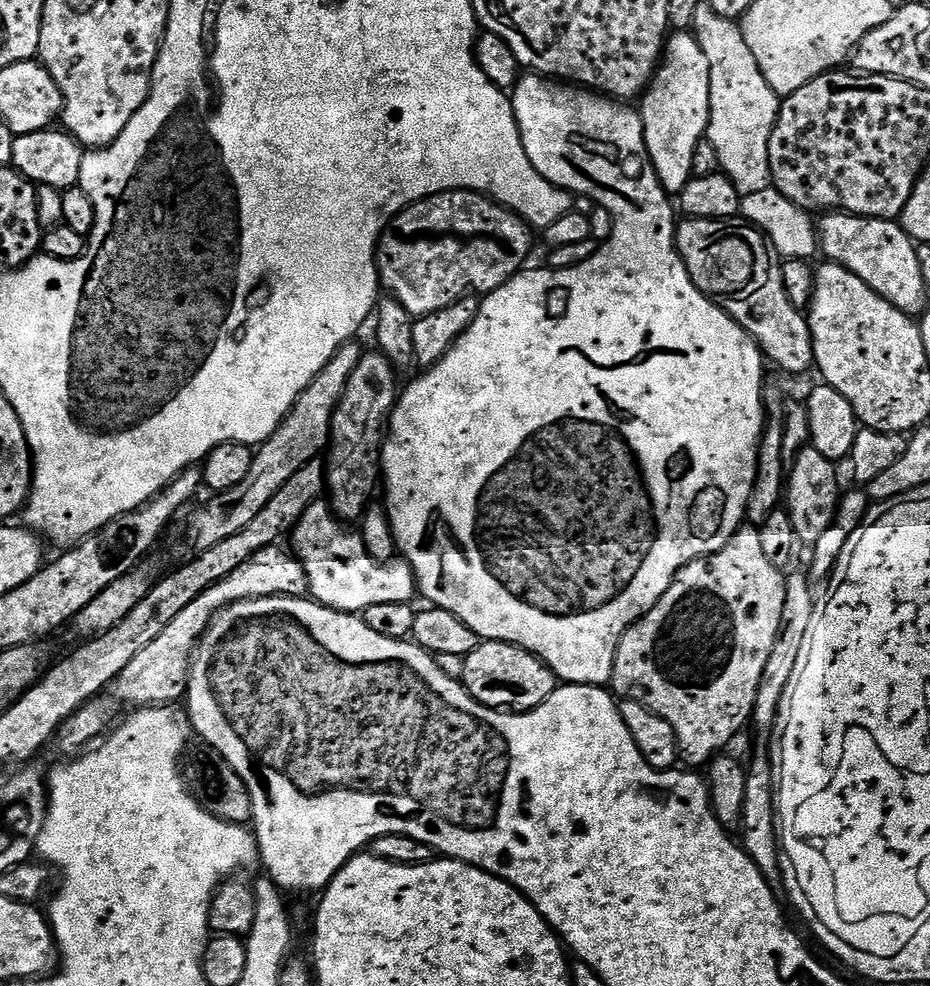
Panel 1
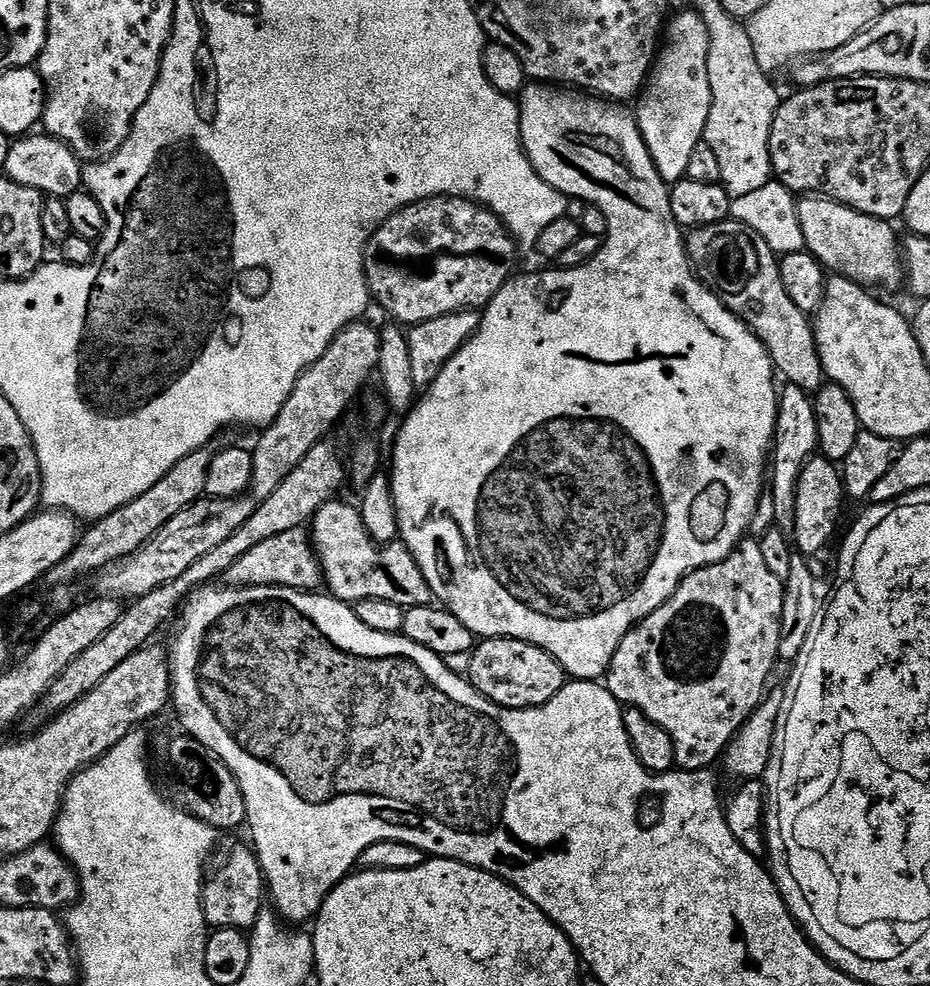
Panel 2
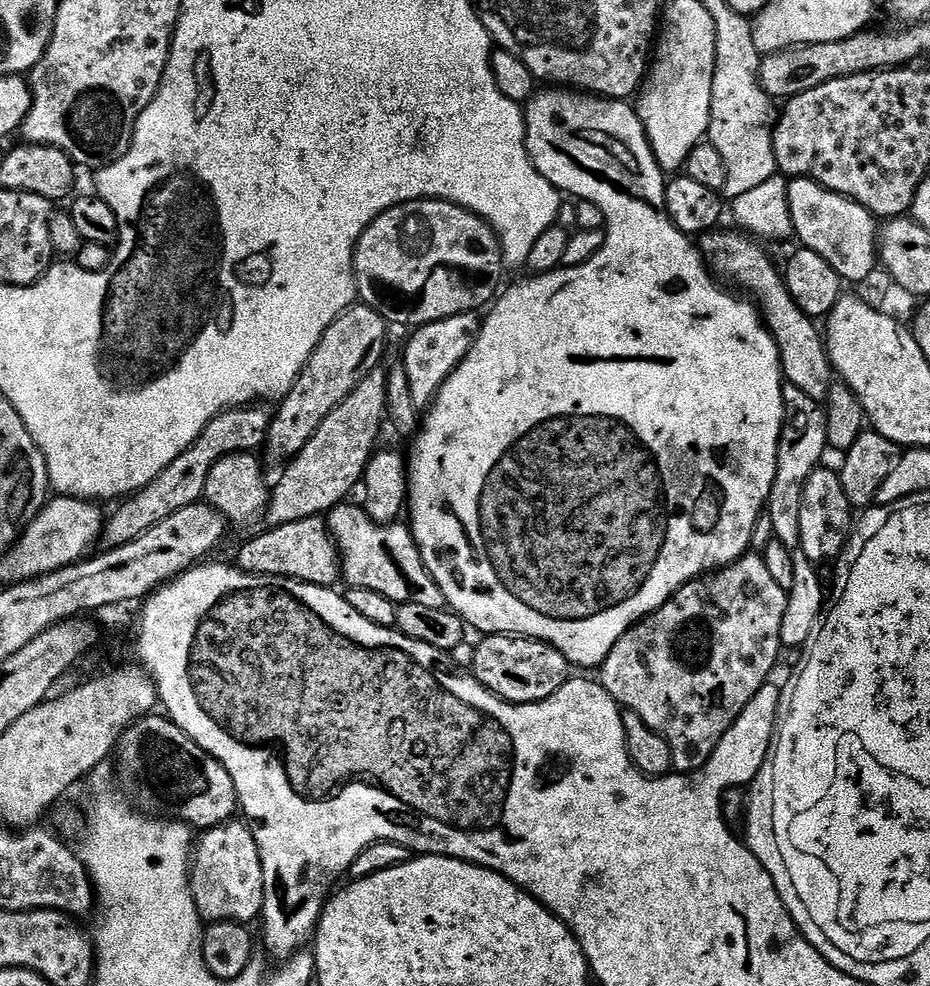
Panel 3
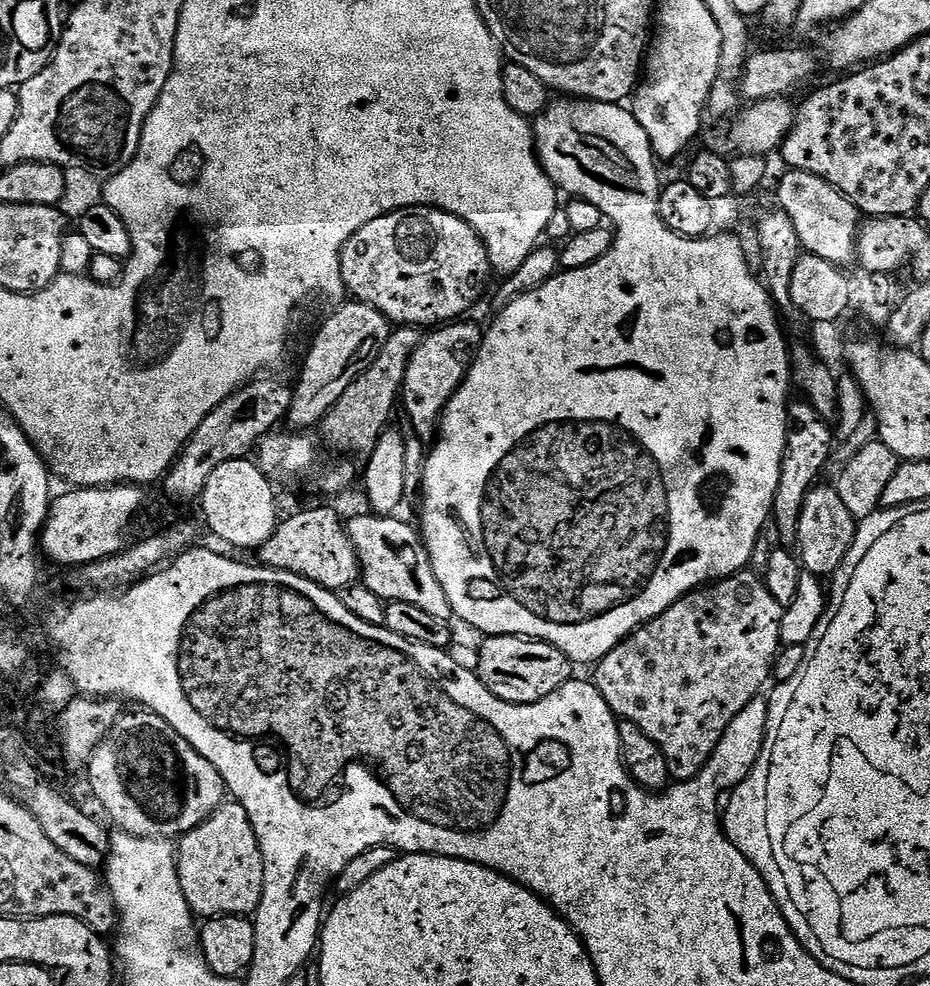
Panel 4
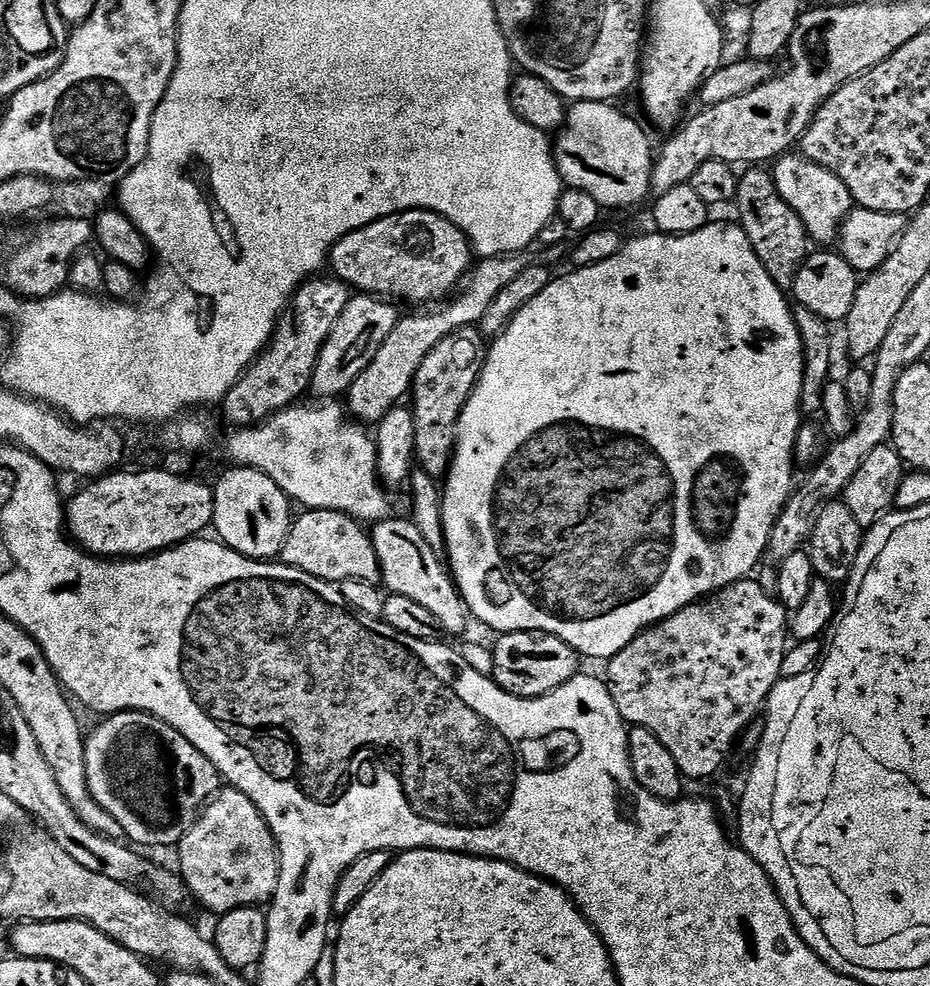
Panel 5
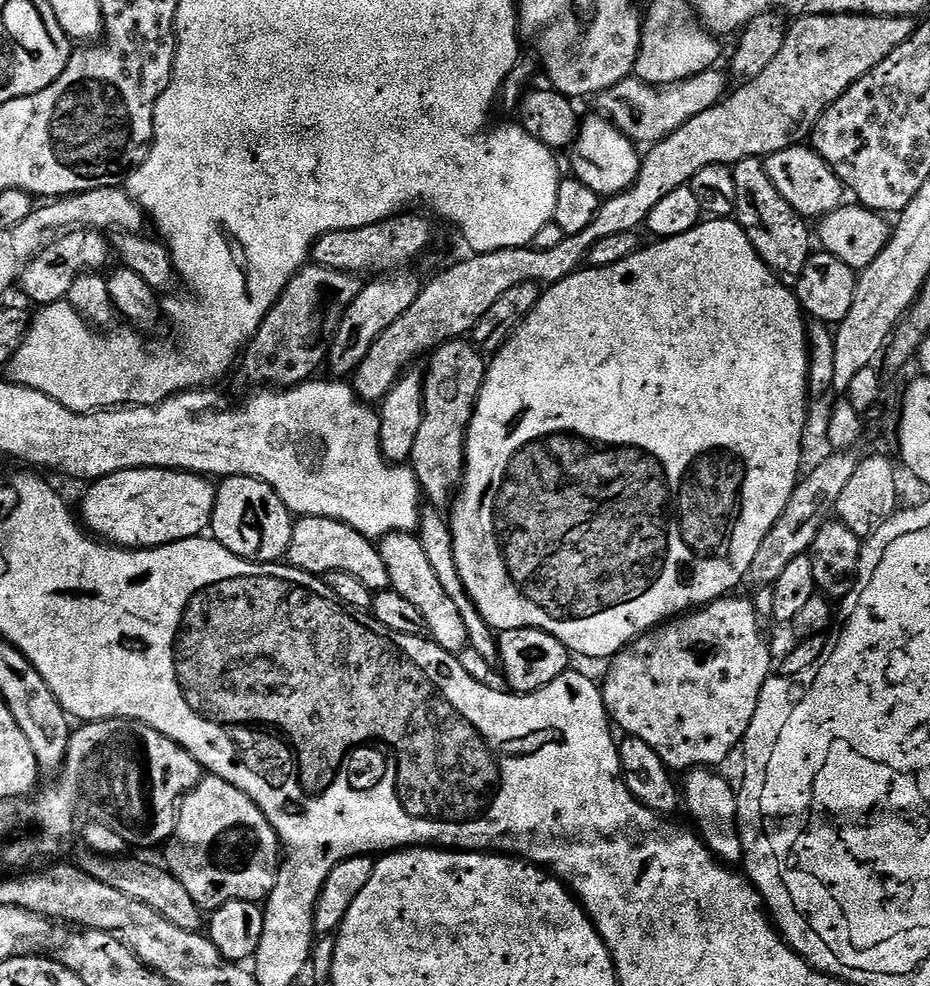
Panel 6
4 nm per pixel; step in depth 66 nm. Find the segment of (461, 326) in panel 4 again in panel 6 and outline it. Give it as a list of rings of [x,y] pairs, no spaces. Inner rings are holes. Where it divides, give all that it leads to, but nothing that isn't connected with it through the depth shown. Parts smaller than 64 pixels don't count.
[[[457,338],[445,340],[431,353],[432,361],[428,364],[428,373],[423,373],[424,382],[424,417],[422,427],[418,429],[418,438],[414,438],[414,450],[410,467],[420,483],[423,497],[429,505],[444,510],[455,501],[458,489],[464,482],[464,448],[468,444],[468,427],[472,425],[472,415],[476,409],[476,400],[484,385],[486,356],[471,339]]]

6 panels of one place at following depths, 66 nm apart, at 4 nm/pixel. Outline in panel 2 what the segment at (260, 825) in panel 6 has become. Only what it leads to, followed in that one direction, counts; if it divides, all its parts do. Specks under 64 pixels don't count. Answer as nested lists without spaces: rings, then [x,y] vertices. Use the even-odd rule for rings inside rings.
[[[251,847],[236,848],[224,860],[224,865],[204,881],[202,910],[209,929],[239,928],[251,930],[258,914],[266,907],[264,872]]]

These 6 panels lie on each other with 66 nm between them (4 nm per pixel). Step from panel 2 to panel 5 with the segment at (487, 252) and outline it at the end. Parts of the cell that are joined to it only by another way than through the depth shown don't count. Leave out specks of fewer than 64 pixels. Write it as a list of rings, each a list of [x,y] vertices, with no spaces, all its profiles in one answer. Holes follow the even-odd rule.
[[[422,210],[395,212],[392,216],[362,226],[343,236],[330,253],[331,275],[347,284],[349,289],[377,298],[391,298],[396,302],[418,302],[420,306],[451,297],[467,277],[473,262],[471,241],[465,233],[444,216]]]

